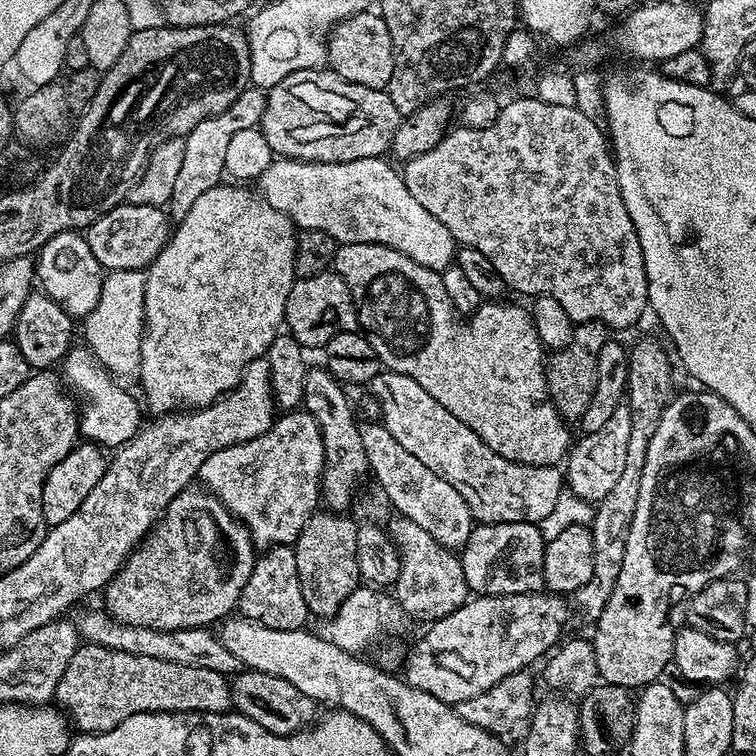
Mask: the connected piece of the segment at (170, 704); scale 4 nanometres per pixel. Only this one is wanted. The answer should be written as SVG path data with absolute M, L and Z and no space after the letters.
M91 642L81 643L77 648L74 658L70 658L70 662L66 666L62 678L56 687L54 697L55 703L59 705L65 716L73 725L80 727L79 731L84 734L93 732L105 732L106 730L114 730L114 726L118 726L118 722L126 722L126 718L130 718L134 714L142 714L143 712L226 712L232 708L232 685L229 677L225 673L218 670L202 670L202 666L178 666L178 662L166 662L162 658L146 658L146 654L126 654L122 650L114 650L106 646L98 646Z

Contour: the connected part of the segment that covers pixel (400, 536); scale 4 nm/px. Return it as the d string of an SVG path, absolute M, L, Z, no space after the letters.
M396 514L386 524L386 531L398 549L401 562L401 573L394 585L397 604L404 611L405 617L423 622L431 622L438 618L446 618L458 606L462 606L470 598L466 578L462 574L462 562L459 555L451 549L444 548L418 522L410 522L410 518Z

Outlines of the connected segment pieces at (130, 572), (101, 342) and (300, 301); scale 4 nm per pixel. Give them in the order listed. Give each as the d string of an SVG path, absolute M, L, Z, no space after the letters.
M193 482L182 490L182 494L178 494L172 499L170 506L166 506L163 516L152 525L152 531L129 554L128 559L124 561L124 565L117 570L115 576L112 577L112 581L103 589L102 597L104 596L105 604L103 604L103 607L112 619L126 626L144 626L146 628L153 628L154 630L166 630L169 632L170 630L208 628L209 626L219 625L237 611L240 595L242 594L242 586L246 586L246 582L254 570L257 555L257 545L253 544L252 536L248 533L247 526L233 512L226 510L226 506L222 506L222 502L214 493L209 492L207 488L201 486L199 483Z
M118 270L108 272L104 277L102 294L98 298L98 306L90 310L88 316L83 317L84 336L87 347L92 349L95 356L104 363L104 367L120 382L128 380L140 371L140 351L144 337L144 303L146 302L146 275L141 270Z
M335 270L298 278L292 283L290 298L286 298L284 322L292 337L308 350L323 349L330 338L334 338L334 334L355 332L358 328L352 295L344 279Z

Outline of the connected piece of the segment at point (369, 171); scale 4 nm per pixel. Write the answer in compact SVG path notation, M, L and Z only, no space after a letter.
M358 158L354 162L314 162L313 160L273 159L272 164L258 179L258 192L264 201L274 210L290 217L297 229L313 232L322 230L322 234L330 234L337 245L342 244L381 244L390 246L390 250L398 250L398 254L406 254L406 258L414 258L418 266L426 266L430 270L443 273L444 269L453 267L458 247L450 230L434 214L430 214L406 190L406 182L399 171L396 172L387 164L387 159Z

